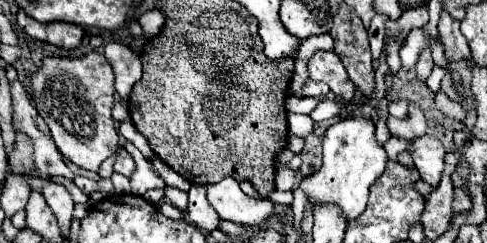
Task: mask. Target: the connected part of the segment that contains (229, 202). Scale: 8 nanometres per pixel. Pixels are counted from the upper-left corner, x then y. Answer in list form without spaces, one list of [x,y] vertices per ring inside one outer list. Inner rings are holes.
[[[233,177],[221,183],[207,185],[207,199],[221,219],[241,225],[261,225],[275,215],[275,205],[265,199],[253,199],[239,189],[239,181]]]

